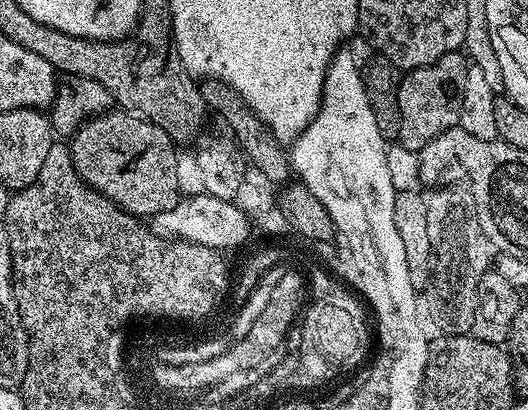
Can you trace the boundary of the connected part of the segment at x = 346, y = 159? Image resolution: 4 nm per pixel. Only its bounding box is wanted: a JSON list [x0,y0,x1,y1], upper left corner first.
[291,49,425,352]

